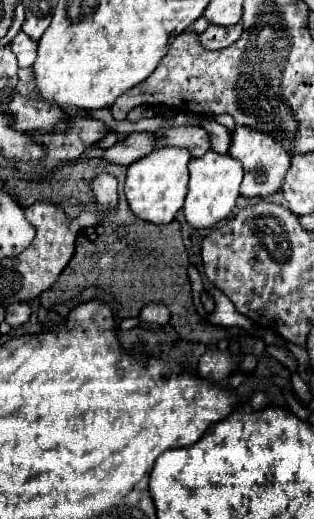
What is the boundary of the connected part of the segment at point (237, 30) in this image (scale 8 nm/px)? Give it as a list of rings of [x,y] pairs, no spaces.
[[[237,22],[235,26],[213,26],[213,24],[211,24],[211,26],[199,36],[199,40],[203,40],[205,48],[221,50],[221,48],[231,46],[235,40],[239,40],[241,34],[243,34],[243,22]]]

